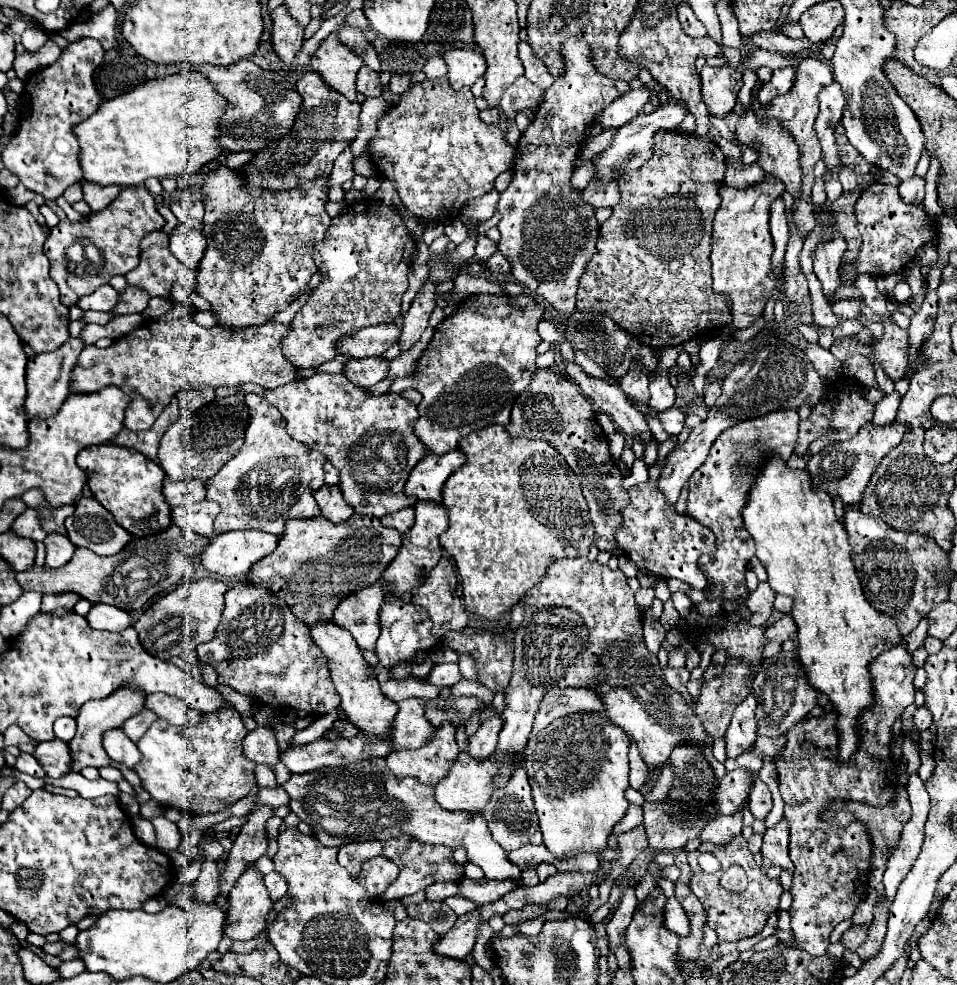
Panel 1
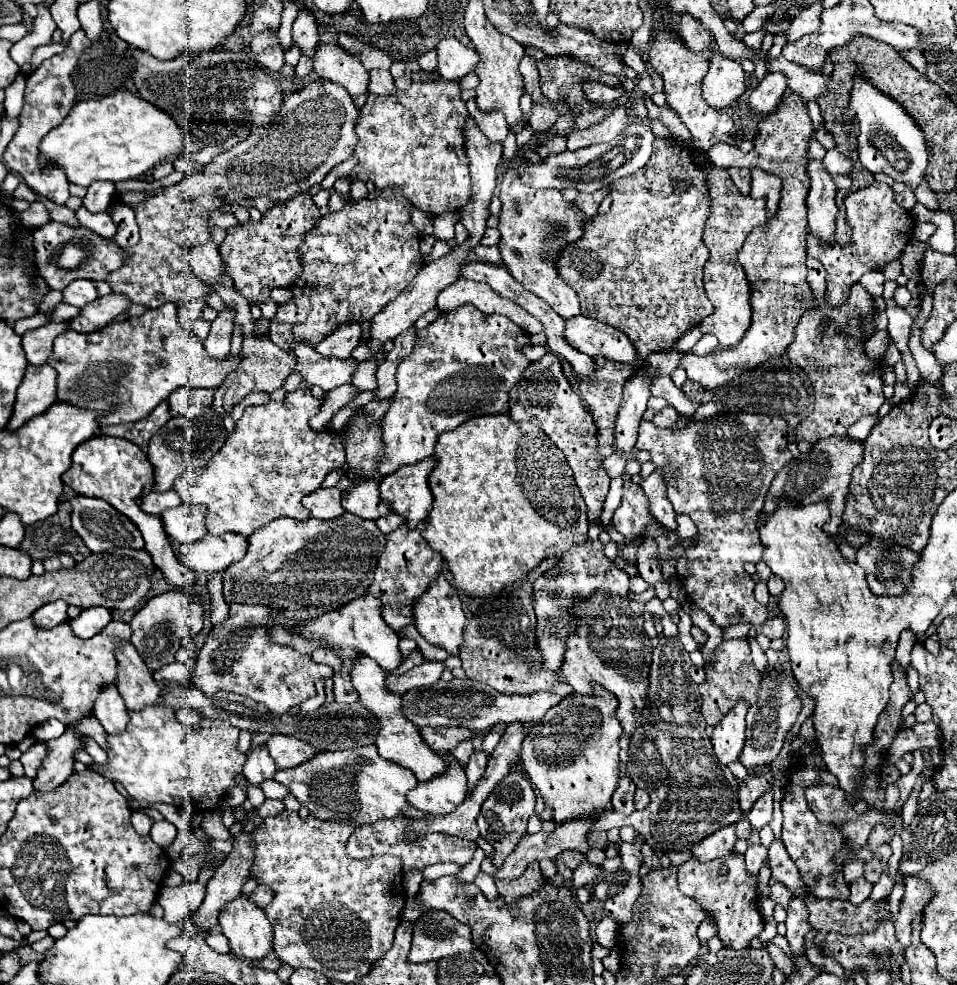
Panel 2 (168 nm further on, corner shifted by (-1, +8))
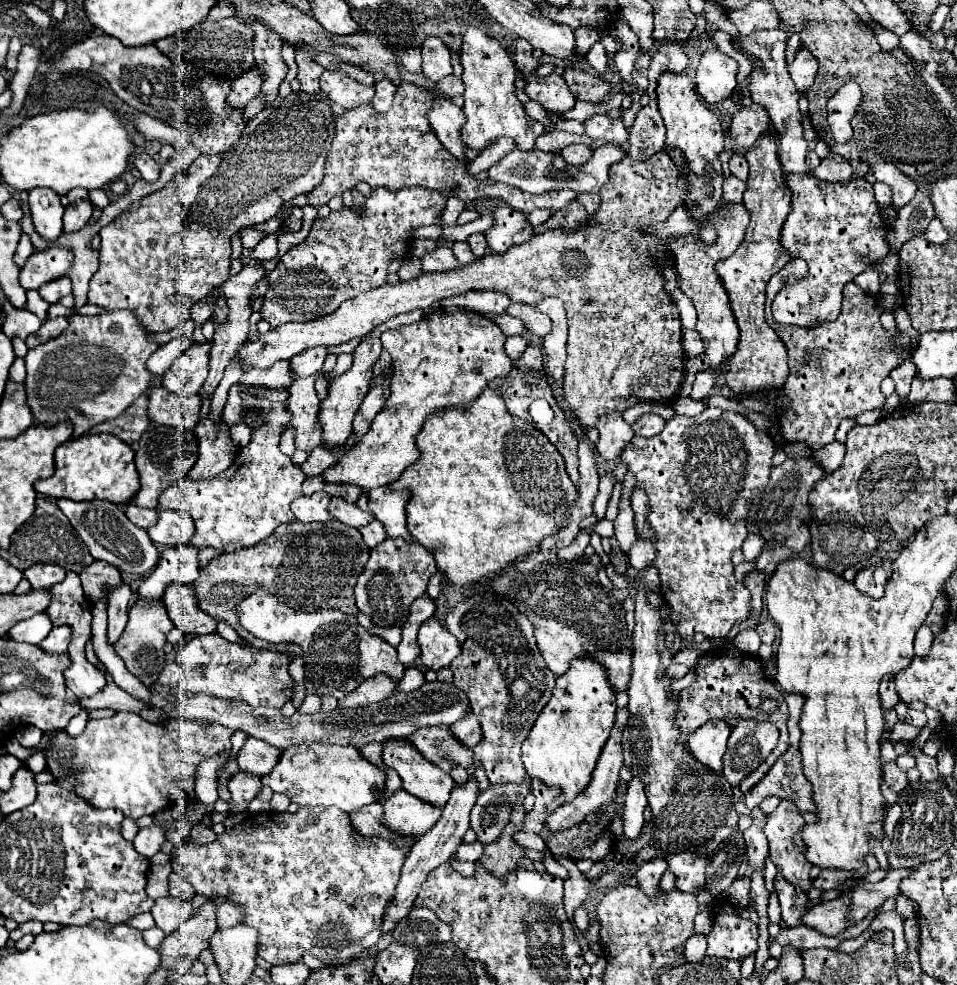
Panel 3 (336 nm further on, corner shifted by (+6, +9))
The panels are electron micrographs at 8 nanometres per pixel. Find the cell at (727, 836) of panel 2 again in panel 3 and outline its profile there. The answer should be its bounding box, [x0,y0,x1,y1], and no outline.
[666,851,708,893]

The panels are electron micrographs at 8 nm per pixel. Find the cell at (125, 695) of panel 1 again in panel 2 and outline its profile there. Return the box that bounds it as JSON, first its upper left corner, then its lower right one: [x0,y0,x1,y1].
[33,730,83,792]

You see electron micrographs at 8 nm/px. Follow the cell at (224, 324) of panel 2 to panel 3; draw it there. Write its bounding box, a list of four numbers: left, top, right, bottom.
[162,343,210,395]

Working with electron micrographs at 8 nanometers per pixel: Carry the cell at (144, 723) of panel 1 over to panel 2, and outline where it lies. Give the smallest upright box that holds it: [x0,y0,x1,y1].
[115,640,161,708]

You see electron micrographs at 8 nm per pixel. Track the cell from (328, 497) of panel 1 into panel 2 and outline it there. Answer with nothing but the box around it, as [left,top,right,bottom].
[301,488,345,520]

